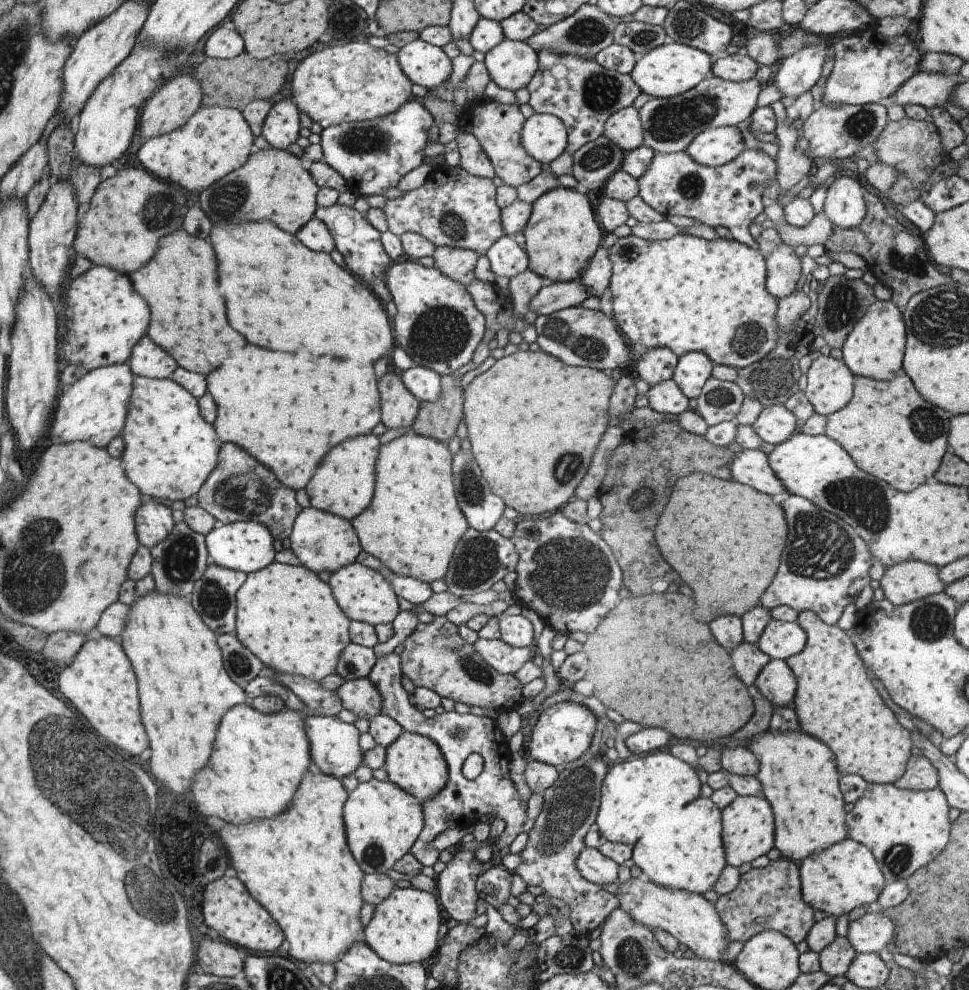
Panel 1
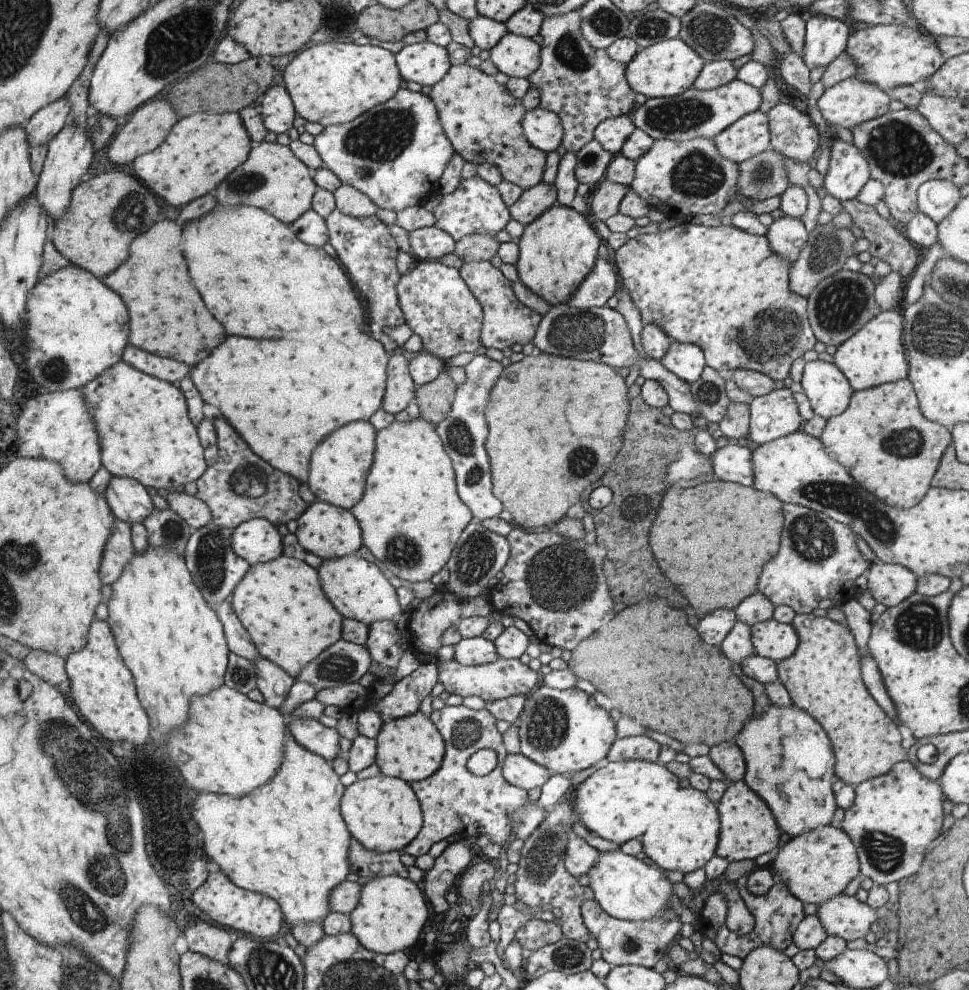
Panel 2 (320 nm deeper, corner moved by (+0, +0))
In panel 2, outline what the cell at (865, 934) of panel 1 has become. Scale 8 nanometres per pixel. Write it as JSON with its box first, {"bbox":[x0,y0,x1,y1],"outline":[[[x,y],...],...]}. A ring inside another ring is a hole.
{"bbox":[816,894,880,941],"outline":[[[837,894],[817,906],[816,916],[827,935],[839,936],[845,941],[864,938],[868,931],[877,929],[875,921],[880,912],[860,902],[854,895]]]}

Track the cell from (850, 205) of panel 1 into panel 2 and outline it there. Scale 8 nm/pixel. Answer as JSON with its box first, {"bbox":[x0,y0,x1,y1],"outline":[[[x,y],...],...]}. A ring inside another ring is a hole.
{"bbox":[823,137,870,201],"outline":[[[835,137],[831,147],[831,157],[828,170],[823,176],[823,187],[827,194],[842,201],[856,199],[860,189],[870,179],[869,164],[860,149],[854,144],[846,143],[844,140]]]}

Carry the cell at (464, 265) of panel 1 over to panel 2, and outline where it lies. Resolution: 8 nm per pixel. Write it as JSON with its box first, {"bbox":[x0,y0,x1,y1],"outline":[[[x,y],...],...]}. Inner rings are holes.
{"bbox":[455,234,499,263],"outline":[[[473,234],[461,238],[455,244],[455,252],[464,263],[470,261],[489,261],[497,254],[499,242],[496,234]]]}

